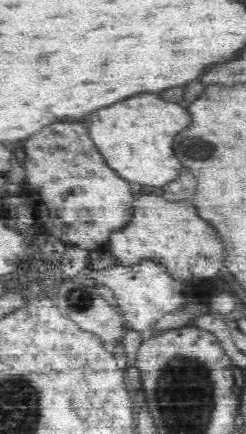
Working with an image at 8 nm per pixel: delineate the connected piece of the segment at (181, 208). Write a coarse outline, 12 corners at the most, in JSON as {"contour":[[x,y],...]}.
{"contour":[[139,196],[111,237],[117,264],[176,283],[215,278],[217,232],[193,204]]}

